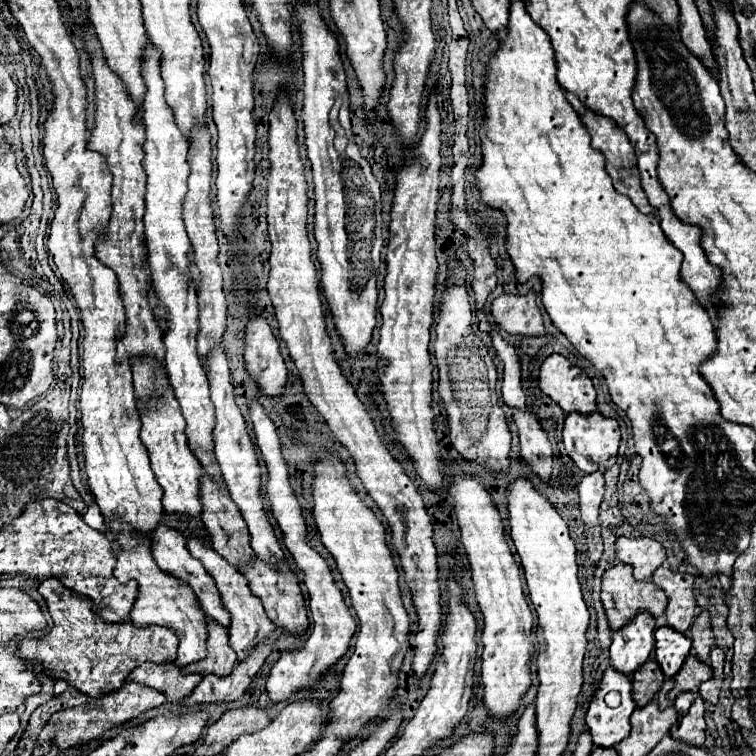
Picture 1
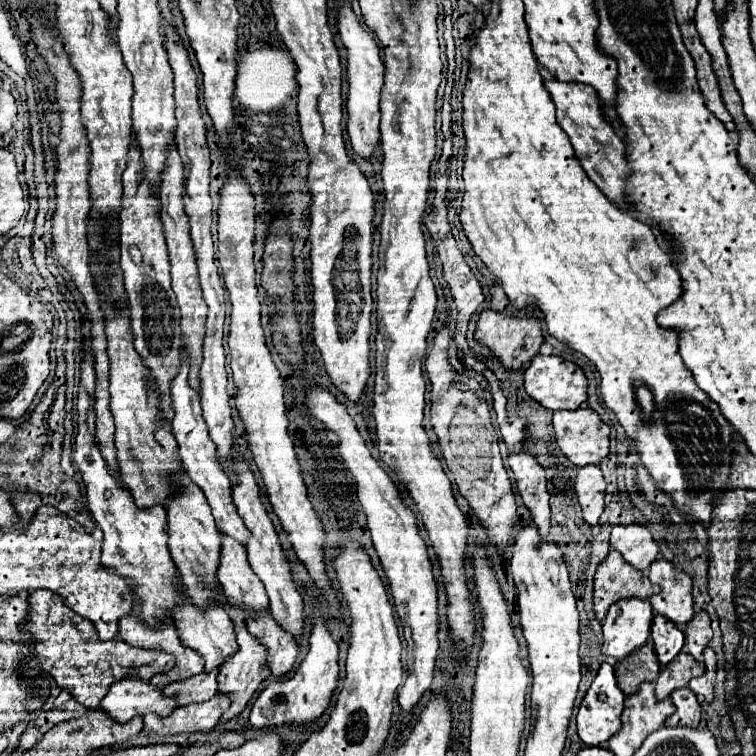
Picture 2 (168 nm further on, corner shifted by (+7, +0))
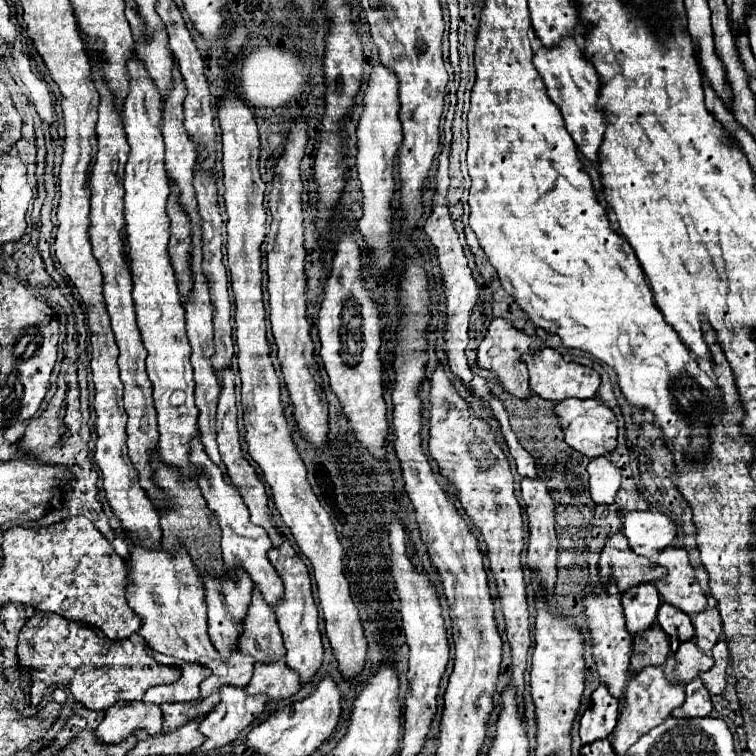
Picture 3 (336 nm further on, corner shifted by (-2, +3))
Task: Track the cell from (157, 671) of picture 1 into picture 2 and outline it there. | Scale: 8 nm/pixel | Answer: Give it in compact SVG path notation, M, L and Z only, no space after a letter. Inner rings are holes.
M126 678L122 682L112 684L100 708L118 724L126 724L130 718L144 716L150 712L166 718L166 714L172 714L172 710L176 708L176 700L164 698L160 690L154 690L144 680Z

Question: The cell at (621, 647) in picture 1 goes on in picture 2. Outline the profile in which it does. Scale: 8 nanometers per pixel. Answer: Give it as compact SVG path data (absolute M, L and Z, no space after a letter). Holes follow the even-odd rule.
M624 598L616 602L604 618L604 654L622 660L646 644L650 626L652 608L648 600Z

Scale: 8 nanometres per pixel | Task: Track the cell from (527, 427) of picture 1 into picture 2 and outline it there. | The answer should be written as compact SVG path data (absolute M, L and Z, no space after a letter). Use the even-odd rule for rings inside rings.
M524 450L520 454L508 456L508 464L516 478L518 494L524 500L524 506L530 510L536 528L540 530L540 536L548 540L548 528L550 528L550 494L546 488L546 472L536 462L534 456L526 454Z

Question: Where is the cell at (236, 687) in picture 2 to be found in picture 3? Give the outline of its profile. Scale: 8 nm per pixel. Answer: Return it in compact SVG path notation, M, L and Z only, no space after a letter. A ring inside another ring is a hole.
M223 685L221 701L201 723L201 733L205 733L207 741L199 751L213 751L235 741L239 733L261 715L265 703L267 695L249 695L243 687Z

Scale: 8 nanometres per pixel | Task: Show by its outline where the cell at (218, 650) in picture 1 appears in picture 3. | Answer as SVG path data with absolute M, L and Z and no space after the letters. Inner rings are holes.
M215 689L205 699L185 701L185 703L163 703L163 715L165 715L165 731L173 731L173 727L181 727L181 723L187 723L189 719L197 719L197 715L205 717L221 699L221 691Z

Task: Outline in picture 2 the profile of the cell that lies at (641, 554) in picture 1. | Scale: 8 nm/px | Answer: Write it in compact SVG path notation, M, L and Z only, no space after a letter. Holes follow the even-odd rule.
M640 524L614 526L610 546L616 548L624 560L638 570L646 570L658 554L658 544L654 542L652 534Z

